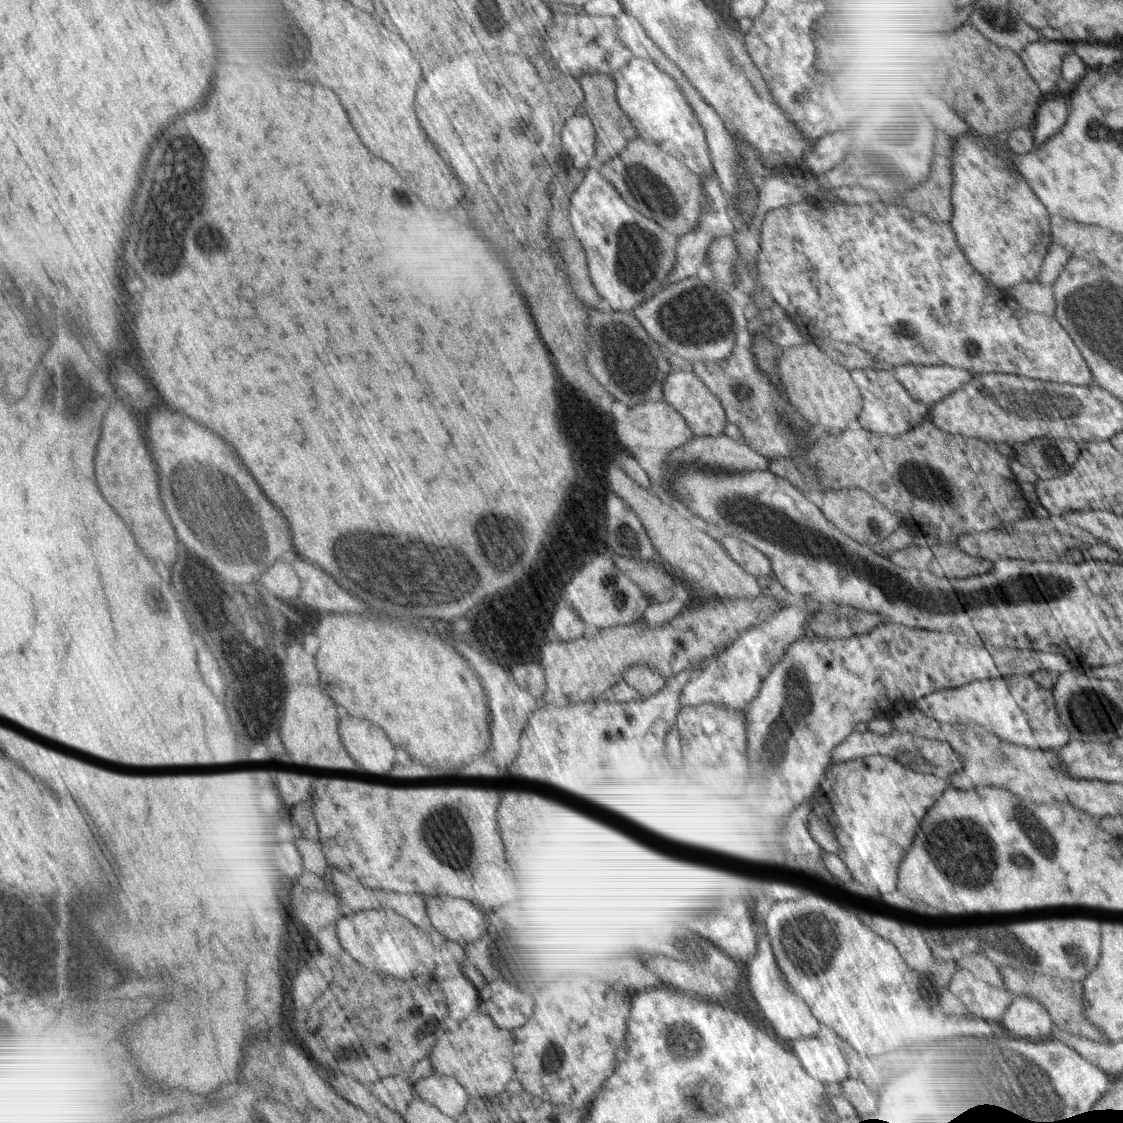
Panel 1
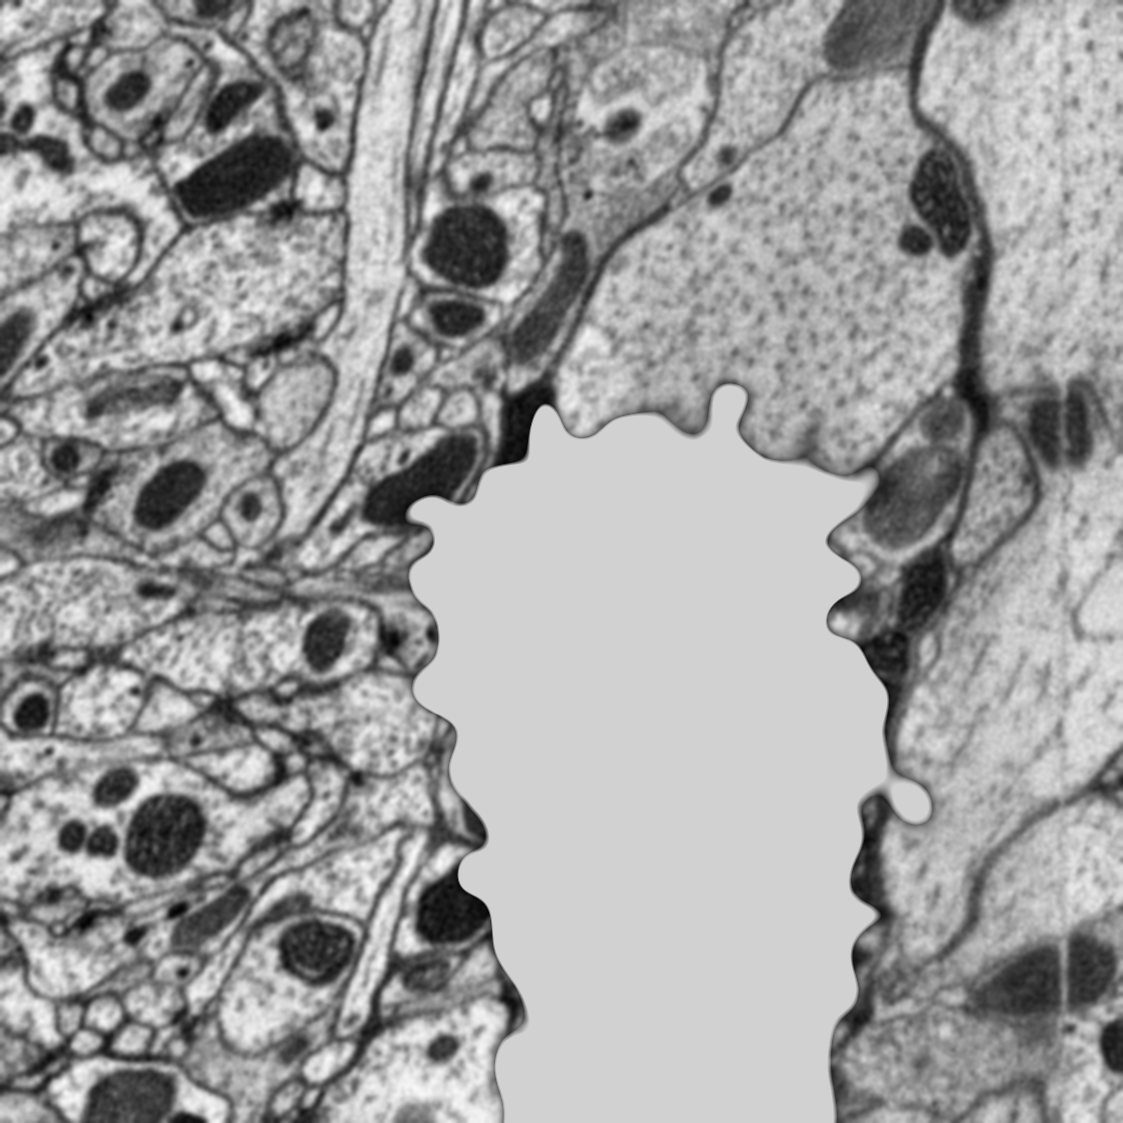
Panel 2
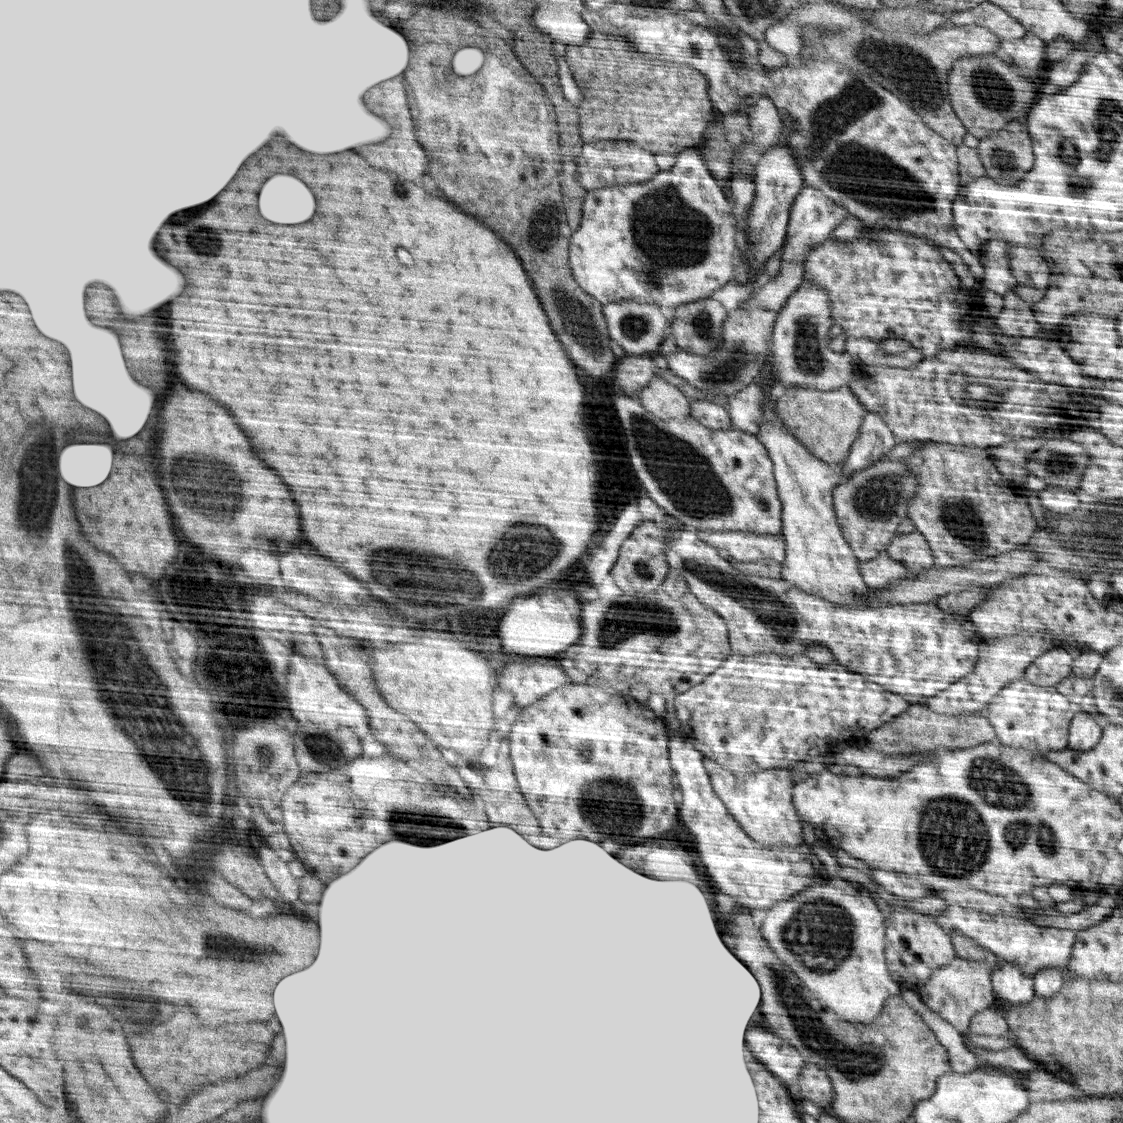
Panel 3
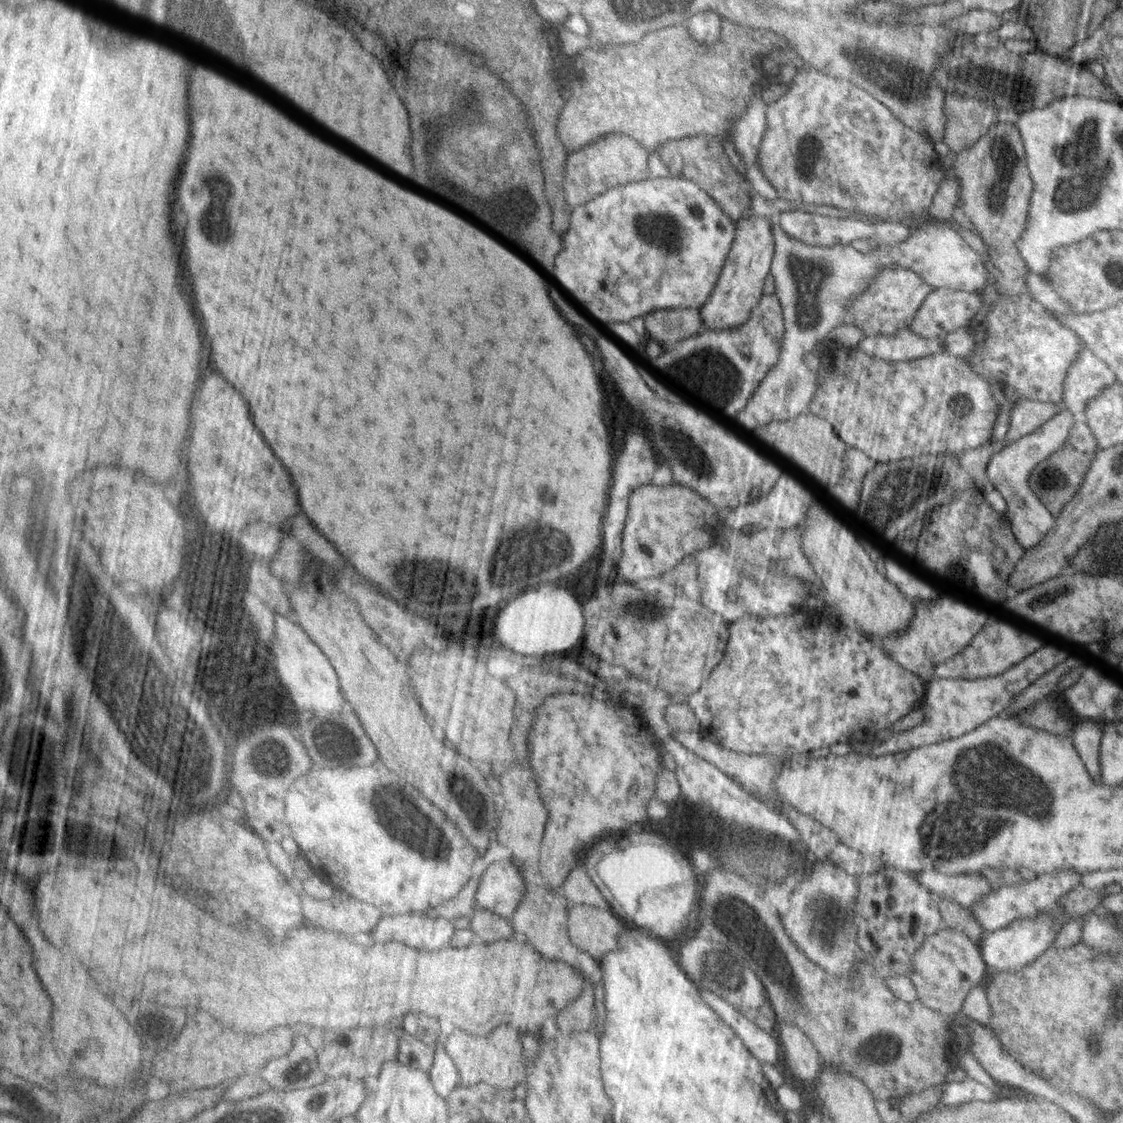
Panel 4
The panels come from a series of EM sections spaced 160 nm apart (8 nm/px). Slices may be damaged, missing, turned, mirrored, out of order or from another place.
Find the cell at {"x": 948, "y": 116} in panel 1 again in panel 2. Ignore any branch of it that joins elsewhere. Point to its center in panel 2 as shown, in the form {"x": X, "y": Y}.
{"x": 22, "y": 161}

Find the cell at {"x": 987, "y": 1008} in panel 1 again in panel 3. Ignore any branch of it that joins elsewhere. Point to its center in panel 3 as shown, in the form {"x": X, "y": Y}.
{"x": 955, "y": 992}

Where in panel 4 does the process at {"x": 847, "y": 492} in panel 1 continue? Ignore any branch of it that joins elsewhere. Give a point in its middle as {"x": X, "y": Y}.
{"x": 896, "y": 494}

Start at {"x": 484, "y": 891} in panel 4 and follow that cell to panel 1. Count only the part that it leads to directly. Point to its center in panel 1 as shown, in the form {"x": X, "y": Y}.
{"x": 456, "y": 921}

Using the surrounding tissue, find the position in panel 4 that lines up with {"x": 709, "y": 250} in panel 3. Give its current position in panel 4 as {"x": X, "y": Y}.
{"x": 702, "y": 260}

